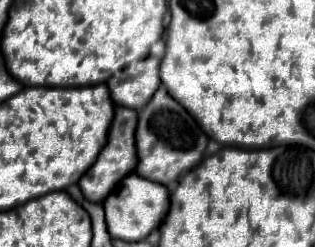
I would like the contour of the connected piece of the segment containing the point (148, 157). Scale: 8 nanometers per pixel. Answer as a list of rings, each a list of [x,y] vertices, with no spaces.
[[[162,87],[154,93],[150,103],[138,111],[138,125],[136,125],[136,157],[138,163],[134,173],[144,179],[156,183],[170,183],[178,179],[182,173],[194,169],[206,151],[208,137],[198,129],[192,117],[176,103],[168,91]]]

